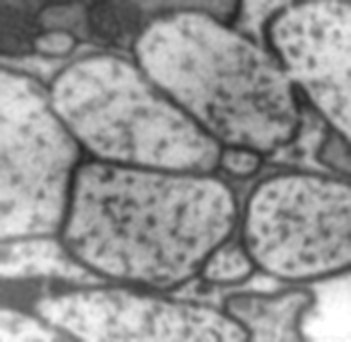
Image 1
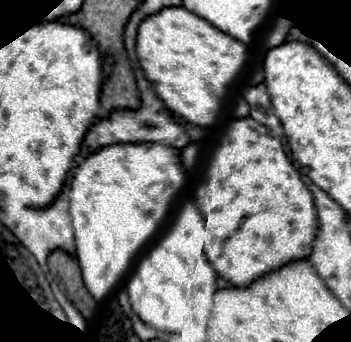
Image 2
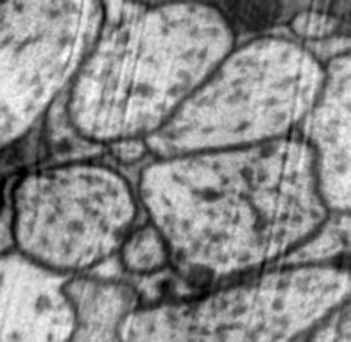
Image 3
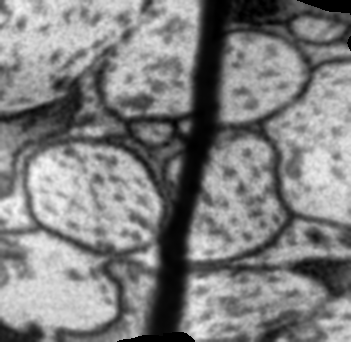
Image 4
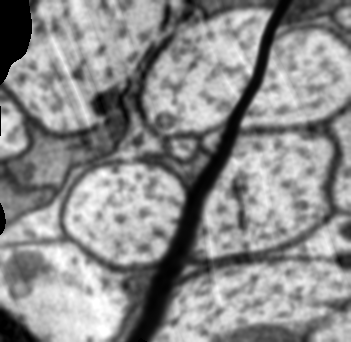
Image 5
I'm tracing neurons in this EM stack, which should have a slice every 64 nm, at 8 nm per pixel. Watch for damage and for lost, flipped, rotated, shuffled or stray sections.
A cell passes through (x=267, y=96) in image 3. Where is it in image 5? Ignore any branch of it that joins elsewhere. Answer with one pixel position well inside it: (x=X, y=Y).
(x=304, y=78)

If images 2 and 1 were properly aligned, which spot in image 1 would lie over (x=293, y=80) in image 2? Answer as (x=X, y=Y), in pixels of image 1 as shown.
(x=201, y=338)

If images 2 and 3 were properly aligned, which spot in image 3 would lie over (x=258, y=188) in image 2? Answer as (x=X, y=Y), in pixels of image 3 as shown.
(x=233, y=220)

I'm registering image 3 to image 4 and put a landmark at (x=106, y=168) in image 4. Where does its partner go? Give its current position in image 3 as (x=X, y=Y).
(x=92, y=185)

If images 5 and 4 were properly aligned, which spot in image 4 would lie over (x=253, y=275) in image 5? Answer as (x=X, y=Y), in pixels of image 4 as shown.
(x=212, y=286)

